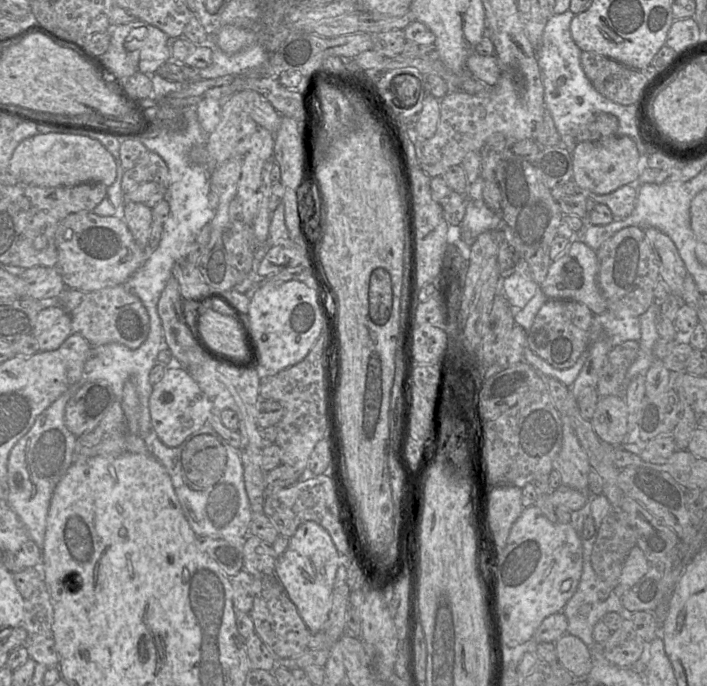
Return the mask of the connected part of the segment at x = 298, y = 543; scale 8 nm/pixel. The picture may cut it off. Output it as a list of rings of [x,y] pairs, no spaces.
[[[306,521],[297,528],[294,535],[289,538],[286,551],[277,559],[274,573],[310,632],[322,631],[325,627],[332,607],[334,580],[340,565],[341,554],[329,533],[314,521]]]

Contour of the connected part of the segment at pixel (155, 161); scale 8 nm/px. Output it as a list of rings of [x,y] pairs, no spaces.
[[[150,150],[142,154],[131,169],[124,172],[121,188],[126,194],[144,182],[156,182],[166,190],[169,185],[169,169],[166,162]]]

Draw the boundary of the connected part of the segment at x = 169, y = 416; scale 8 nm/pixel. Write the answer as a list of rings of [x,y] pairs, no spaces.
[[[166,368],[162,378],[152,386],[149,399],[151,422],[156,436],[168,447],[180,446],[205,424],[214,410],[212,402],[185,368]]]

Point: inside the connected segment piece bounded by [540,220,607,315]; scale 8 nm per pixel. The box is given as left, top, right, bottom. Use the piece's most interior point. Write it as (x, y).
(573, 275)

